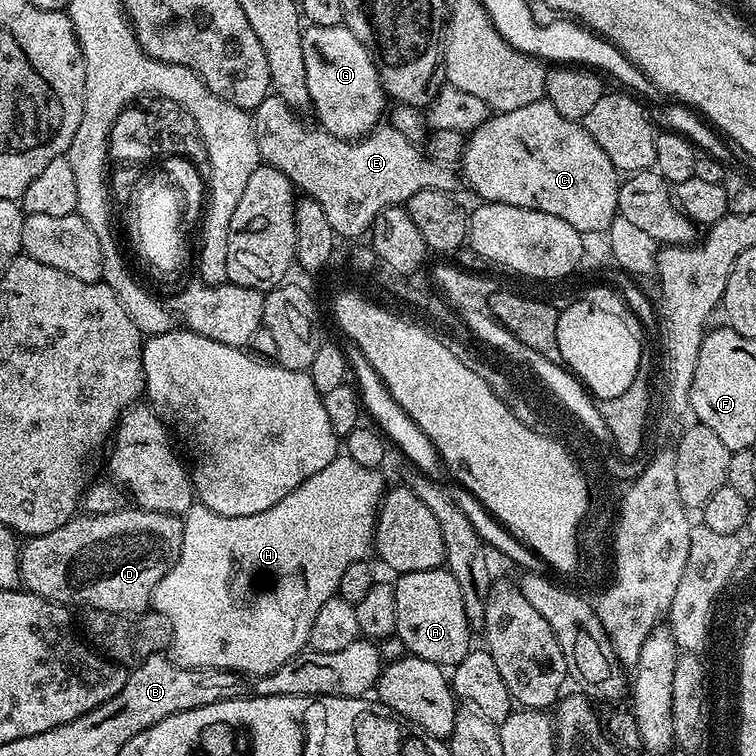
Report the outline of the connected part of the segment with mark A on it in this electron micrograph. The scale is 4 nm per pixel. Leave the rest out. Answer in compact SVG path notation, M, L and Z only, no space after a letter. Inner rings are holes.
M447 567L431 568L421 572L406 572L394 580L394 603L398 610L396 634L402 638L405 653L426 658L441 666L455 666L466 658L473 647L473 625L466 618L466 606L462 604L462 590Z

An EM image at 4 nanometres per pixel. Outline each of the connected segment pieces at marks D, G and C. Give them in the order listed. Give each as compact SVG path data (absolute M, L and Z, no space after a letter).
M125 506L119 512L101 516L77 514L58 526L58 530L23 541L20 548L20 582L27 591L73 609L97 608L117 612L119 616L139 614L149 607L154 586L158 586L174 562L178 562L183 533L183 519L171 512Z
M343 24L338 26L308 26L303 29L302 54L306 58L306 86L310 90L311 107L316 108L319 127L343 140L359 140L381 123L386 112L386 93L372 55Z
M547 98L530 102L530 106L522 106L522 110L489 115L488 120L482 122L482 126L478 126L467 137L463 168L469 186L480 195L481 201L522 206L538 210L542 214L554 214L554 218L570 222L570 226L574 226L574 230L581 234L603 233L618 215L616 207L621 177L616 167L610 162L610 158L606 158L602 146L598 146L598 142L590 138L583 123L558 114L558 110L554 110Z

